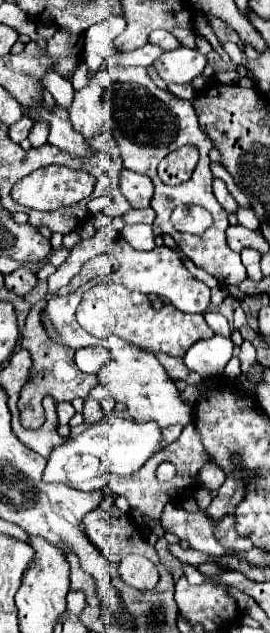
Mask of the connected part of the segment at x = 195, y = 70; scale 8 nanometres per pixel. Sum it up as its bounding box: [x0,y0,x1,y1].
[153,47,207,83]

